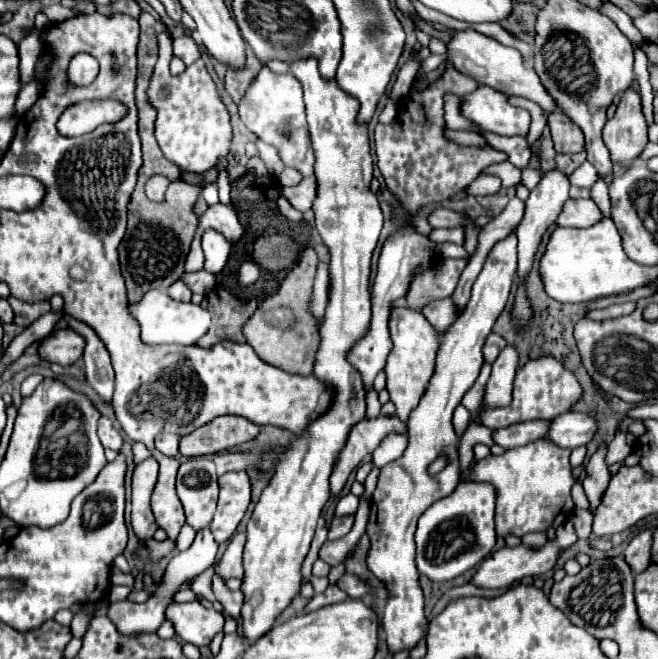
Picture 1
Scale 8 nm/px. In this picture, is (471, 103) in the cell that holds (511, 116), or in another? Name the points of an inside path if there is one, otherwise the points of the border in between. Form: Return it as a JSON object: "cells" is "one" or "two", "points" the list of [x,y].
{"cells":"one","points":[[504,116]]}

